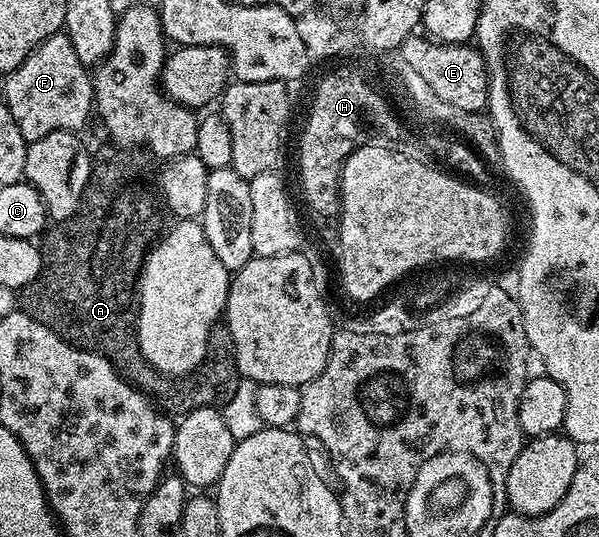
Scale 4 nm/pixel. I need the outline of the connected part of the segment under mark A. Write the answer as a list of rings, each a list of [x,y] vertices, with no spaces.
[[[105,143],[98,153],[96,150],[92,154],[92,158],[91,175],[77,213],[71,215],[71,219],[50,224],[40,238],[41,270],[23,290],[24,312],[30,313],[39,323],[43,323],[43,327],[59,335],[59,339],[63,339],[68,345],[107,358],[117,368],[117,374],[122,379],[140,389],[166,415],[184,415],[196,409],[224,406],[235,395],[236,387],[242,379],[235,363],[235,347],[228,325],[214,325],[211,355],[203,359],[198,369],[182,377],[166,377],[141,354],[137,339],[137,286],[145,258],[155,238],[162,232],[161,213],[163,214],[158,190],[149,186],[150,158],[140,148],[112,143]]]

